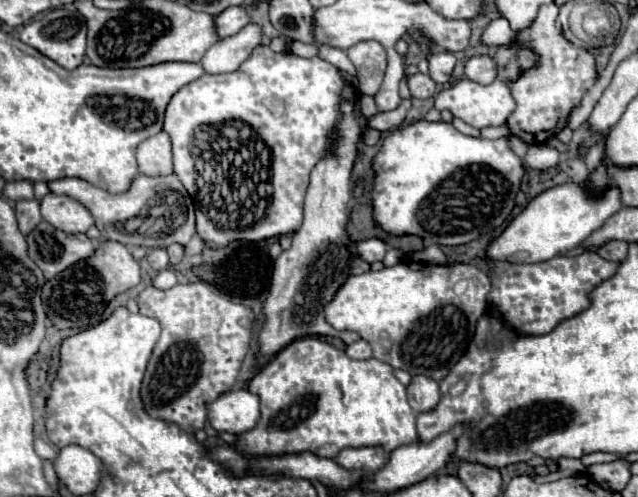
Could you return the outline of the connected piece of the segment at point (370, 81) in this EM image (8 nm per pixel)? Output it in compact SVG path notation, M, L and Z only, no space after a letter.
M363 41L347 51L347 57L357 69L359 91L363 95L375 95L381 87L387 67L387 53L377 41Z

